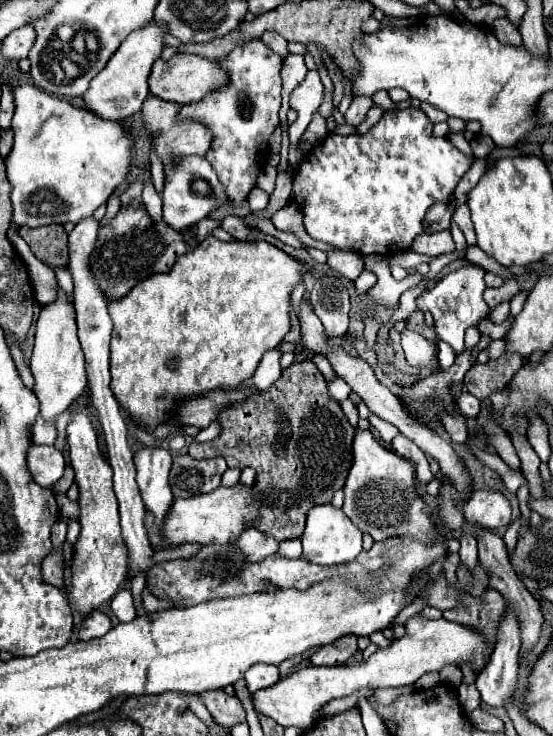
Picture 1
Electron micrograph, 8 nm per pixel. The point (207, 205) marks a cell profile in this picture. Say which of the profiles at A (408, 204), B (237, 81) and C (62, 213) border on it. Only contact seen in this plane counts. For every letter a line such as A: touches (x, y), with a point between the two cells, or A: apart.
A: apart
B: touches (216, 175)
C: apart

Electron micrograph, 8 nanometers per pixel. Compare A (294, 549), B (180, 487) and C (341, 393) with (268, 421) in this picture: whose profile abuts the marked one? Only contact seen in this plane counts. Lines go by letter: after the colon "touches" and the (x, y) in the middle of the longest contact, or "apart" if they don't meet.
A: touches (289, 539)
B: touches (208, 458)
C: touches (329, 394)

